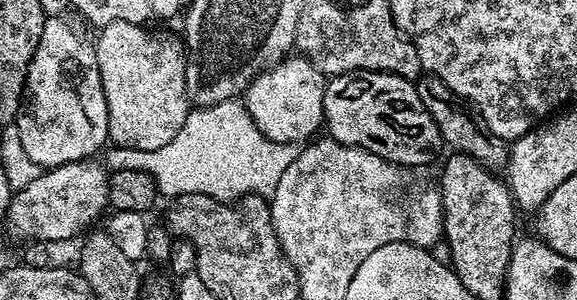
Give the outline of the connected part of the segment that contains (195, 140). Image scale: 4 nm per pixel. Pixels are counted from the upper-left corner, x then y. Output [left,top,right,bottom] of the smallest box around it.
[103,98,298,201]

